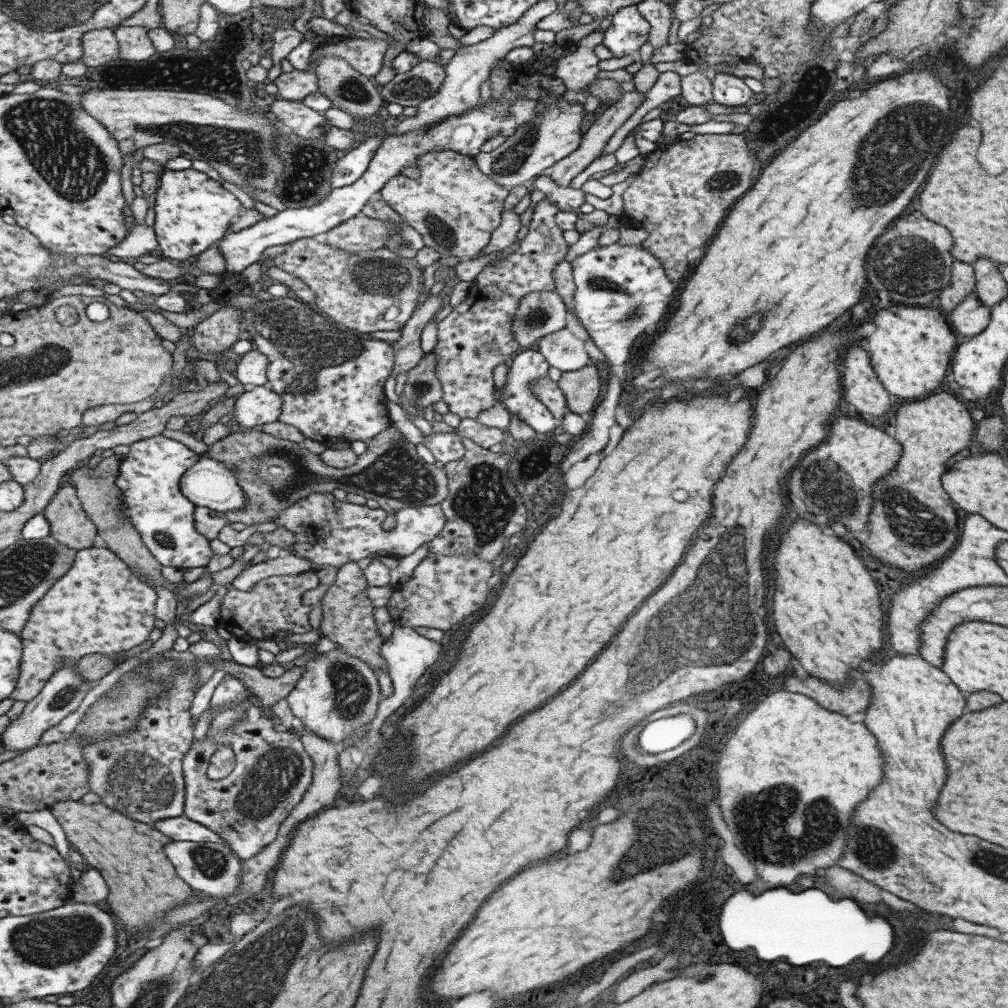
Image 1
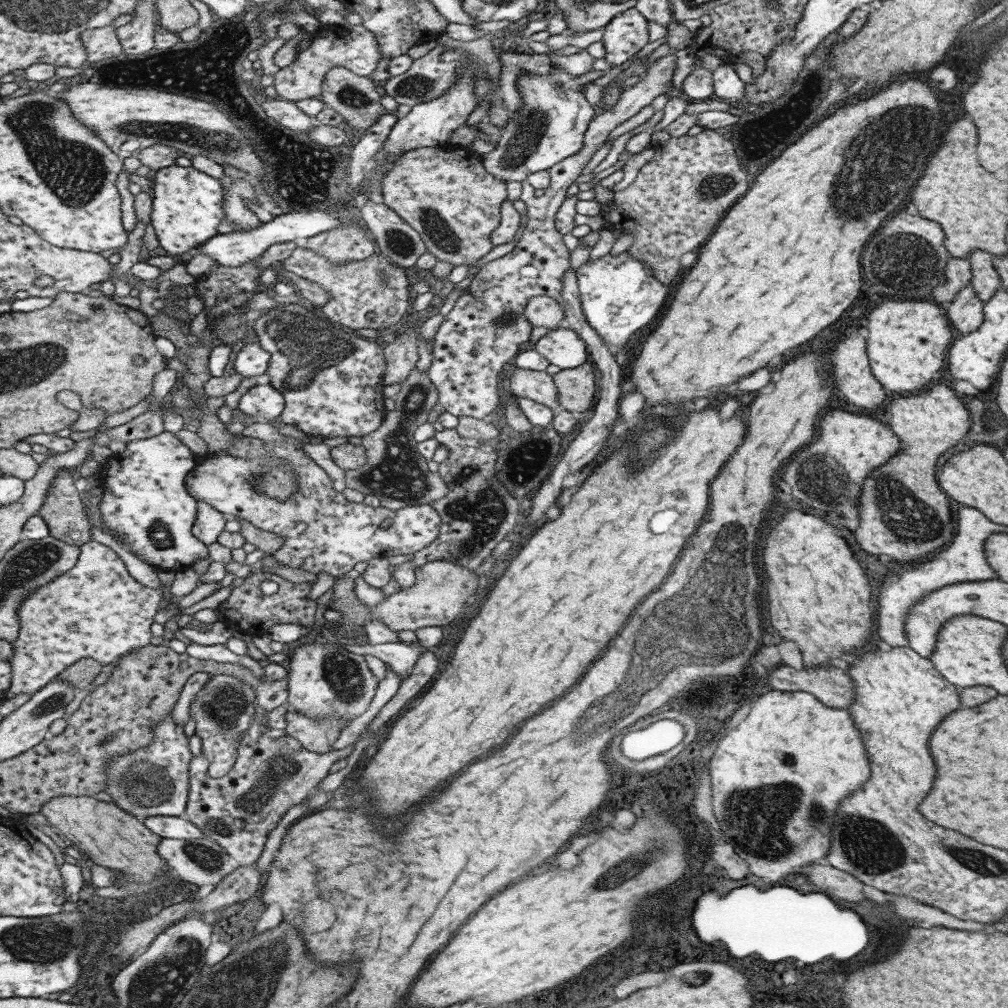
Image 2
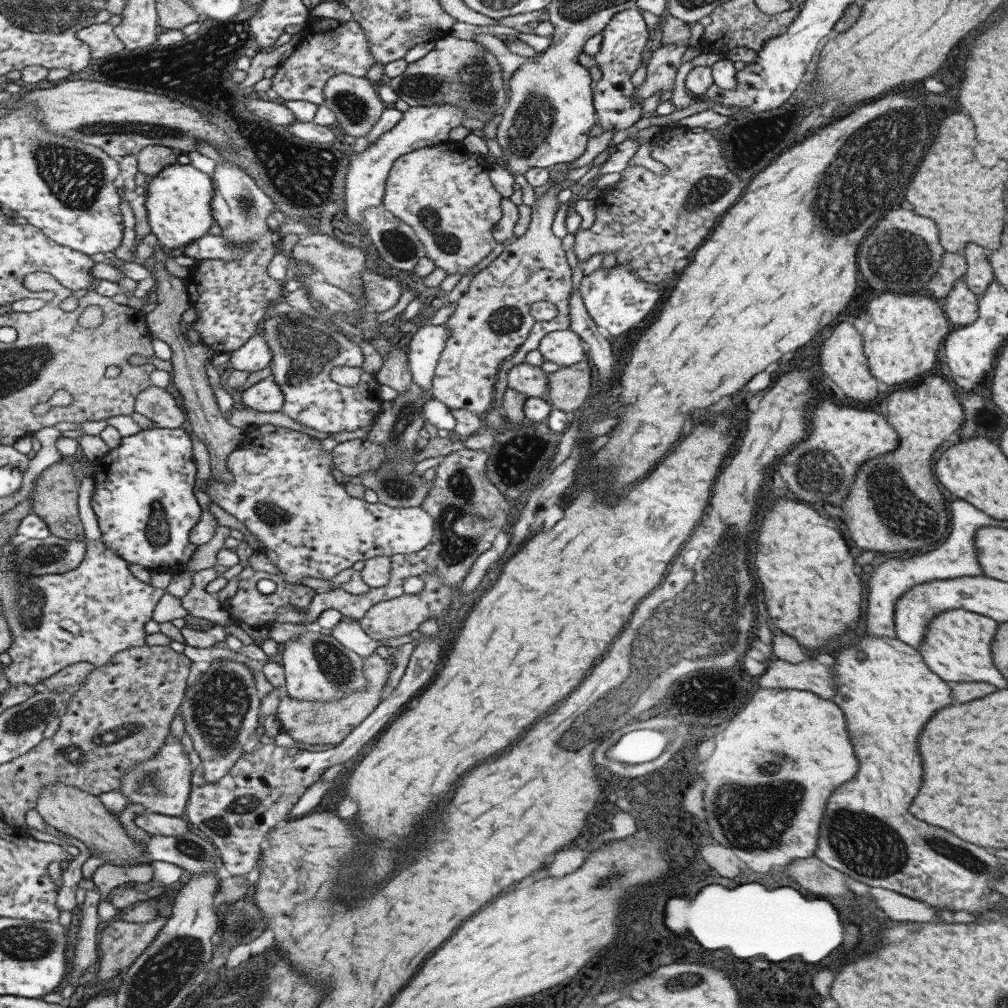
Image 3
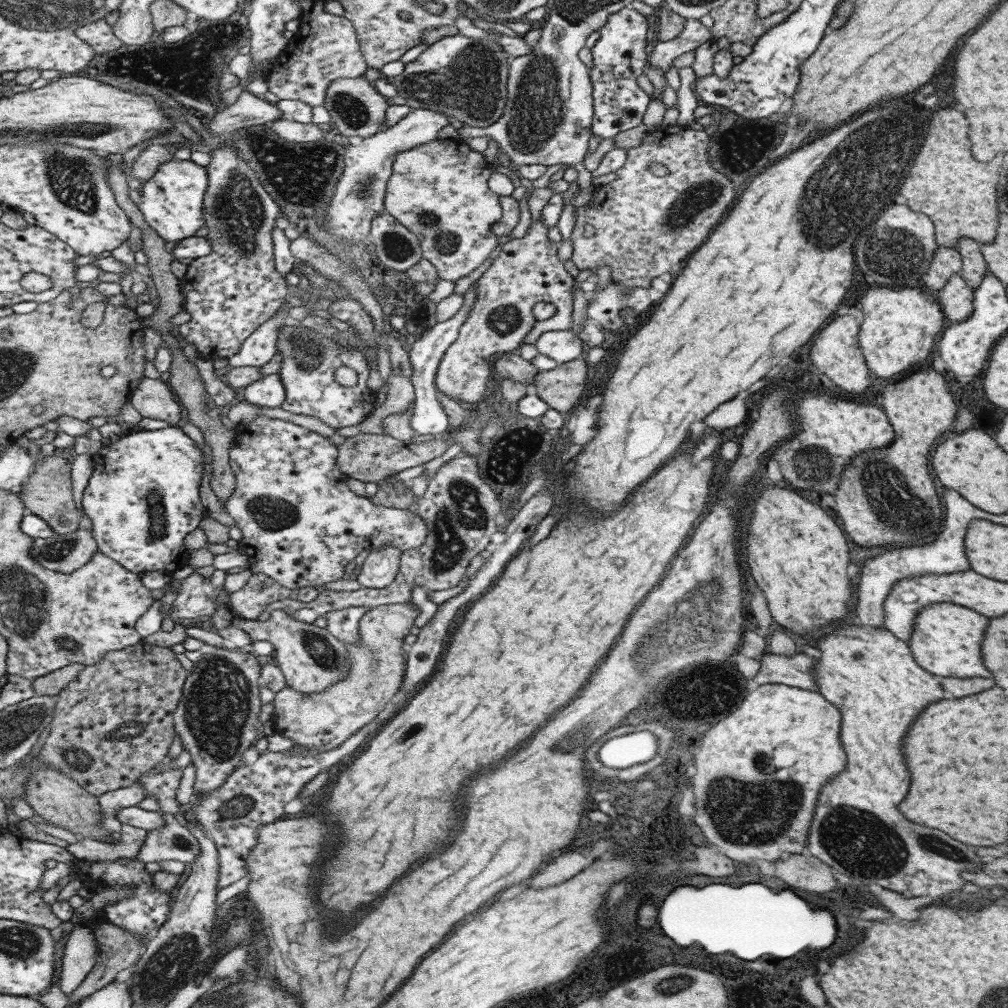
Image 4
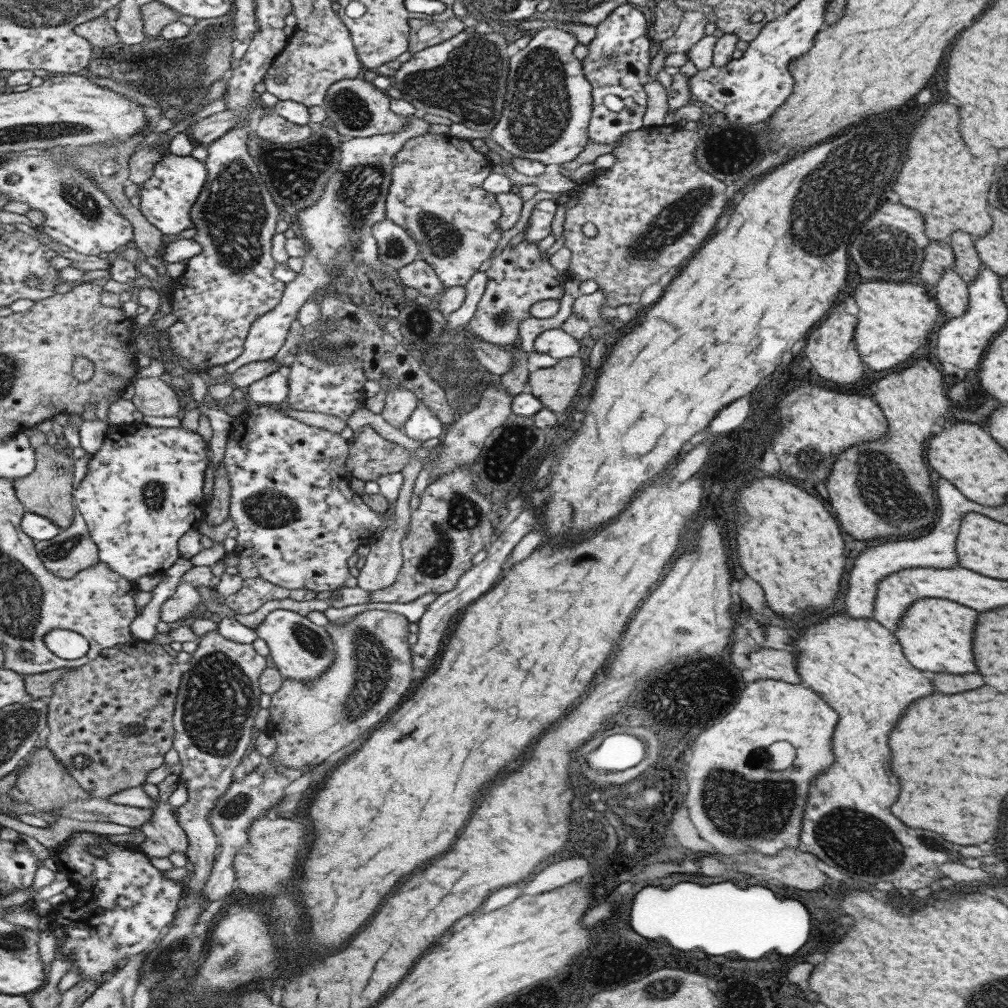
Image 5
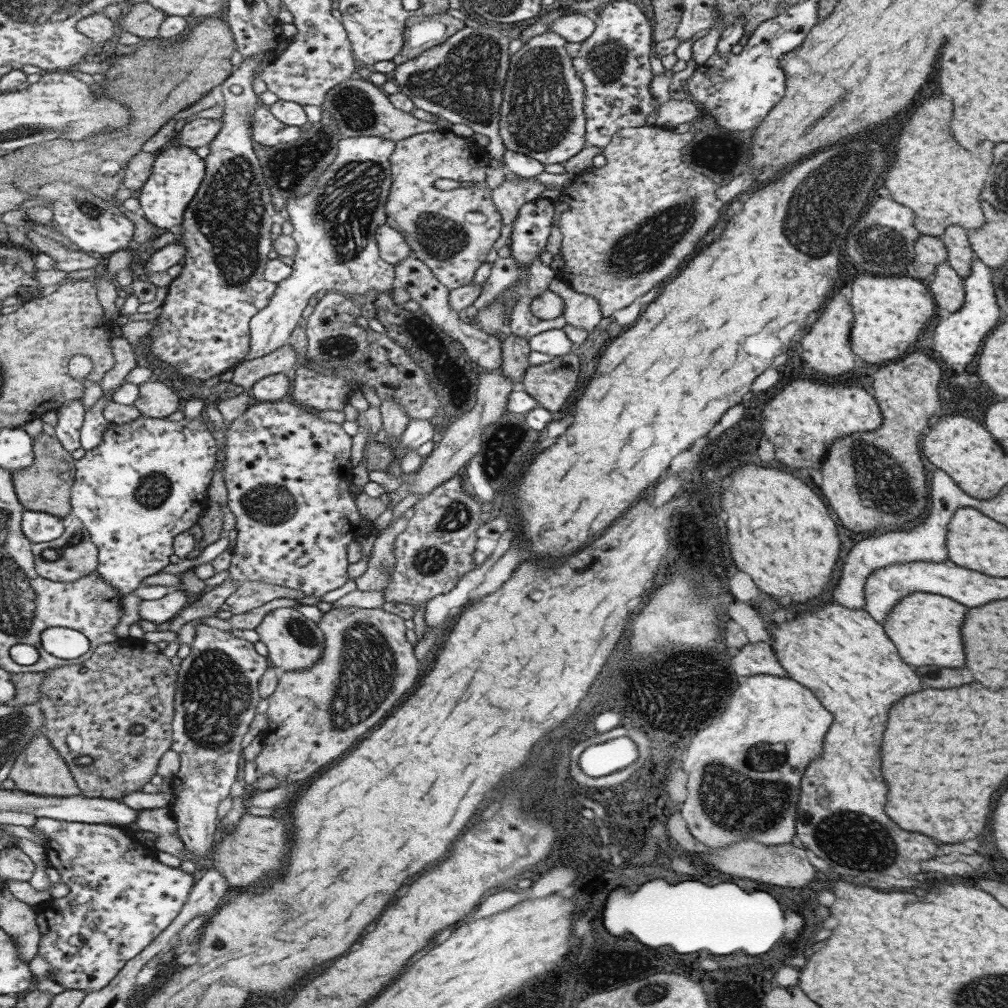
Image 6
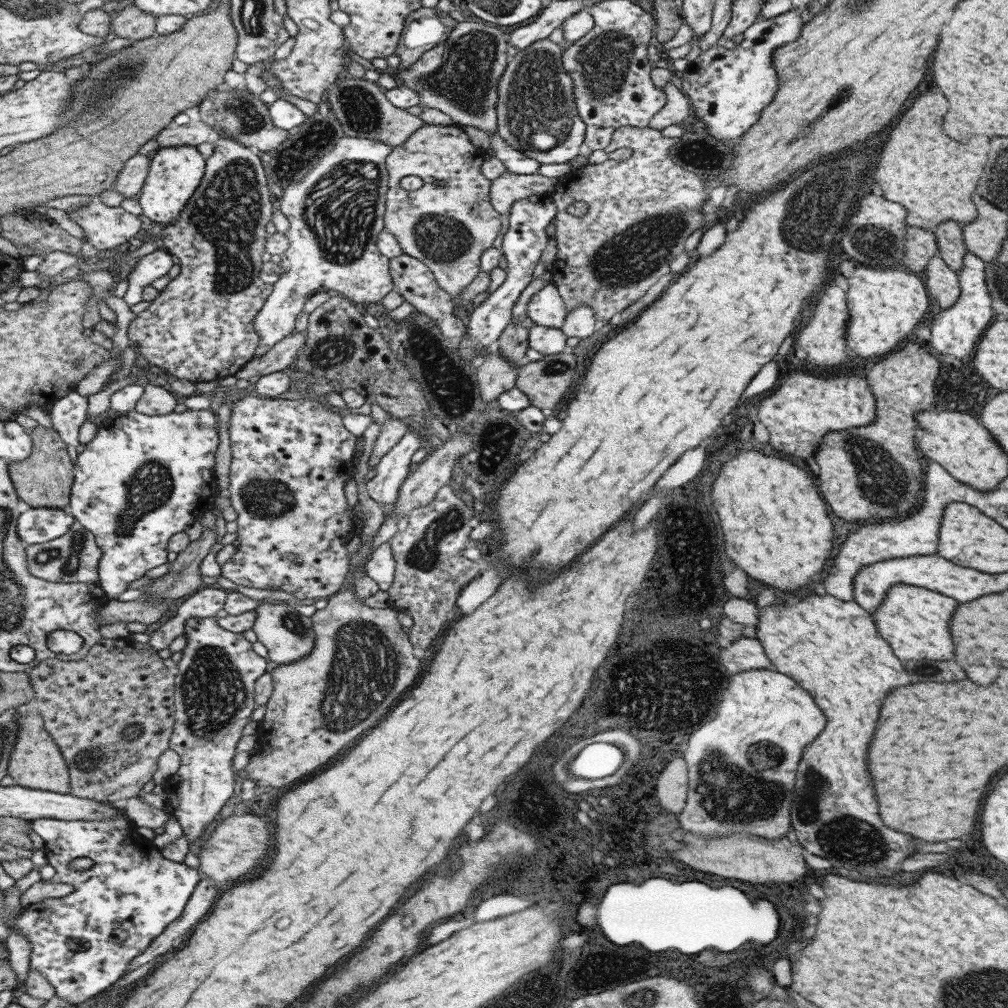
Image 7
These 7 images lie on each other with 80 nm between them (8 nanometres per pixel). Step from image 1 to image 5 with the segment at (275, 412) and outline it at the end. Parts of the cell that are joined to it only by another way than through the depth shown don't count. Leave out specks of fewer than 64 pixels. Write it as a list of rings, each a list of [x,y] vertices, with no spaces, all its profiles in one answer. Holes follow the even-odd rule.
[[[275,371],[254,382],[246,393],[253,405],[279,406],[287,400],[288,381]]]

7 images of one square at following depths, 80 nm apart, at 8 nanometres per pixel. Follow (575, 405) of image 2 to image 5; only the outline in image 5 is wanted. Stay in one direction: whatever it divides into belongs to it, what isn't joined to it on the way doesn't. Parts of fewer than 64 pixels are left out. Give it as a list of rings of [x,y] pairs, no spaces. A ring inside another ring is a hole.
[[[578,356],[557,360],[555,365],[528,373],[530,394],[553,412],[564,412],[583,376],[583,361]]]

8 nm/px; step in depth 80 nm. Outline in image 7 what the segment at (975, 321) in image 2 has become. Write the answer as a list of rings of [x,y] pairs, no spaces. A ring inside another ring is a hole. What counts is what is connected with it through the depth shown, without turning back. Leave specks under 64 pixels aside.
[[[938,256],[929,258],[920,277],[926,291],[941,309],[949,308],[959,298],[957,275]]]

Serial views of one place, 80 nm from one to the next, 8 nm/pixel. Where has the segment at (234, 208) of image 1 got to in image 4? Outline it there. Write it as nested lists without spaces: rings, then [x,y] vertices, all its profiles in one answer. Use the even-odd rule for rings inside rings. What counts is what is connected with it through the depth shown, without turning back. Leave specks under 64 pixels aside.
[[[171,159],[162,164],[157,174],[142,183],[142,201],[138,205],[144,218],[170,246],[175,246],[187,238],[195,237],[195,232],[205,225],[205,195],[209,190],[208,167],[199,166],[193,160]]]

